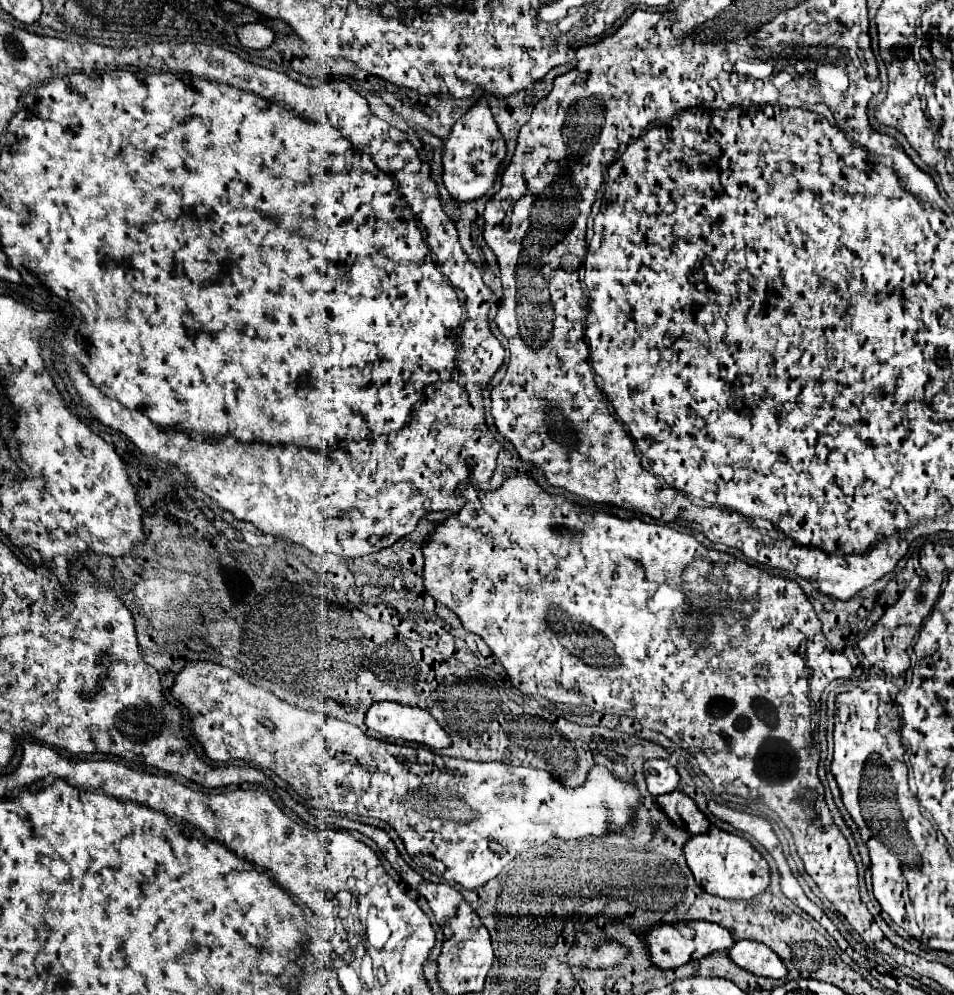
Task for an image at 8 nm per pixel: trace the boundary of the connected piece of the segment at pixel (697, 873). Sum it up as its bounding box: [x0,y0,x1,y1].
[684,826,770,900]

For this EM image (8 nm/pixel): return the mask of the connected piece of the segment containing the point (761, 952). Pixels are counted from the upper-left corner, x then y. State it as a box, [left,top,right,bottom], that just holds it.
[728,940,788,978]

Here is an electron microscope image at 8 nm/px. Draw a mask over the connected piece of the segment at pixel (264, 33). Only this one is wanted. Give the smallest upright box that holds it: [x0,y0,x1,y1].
[236,24,274,50]

